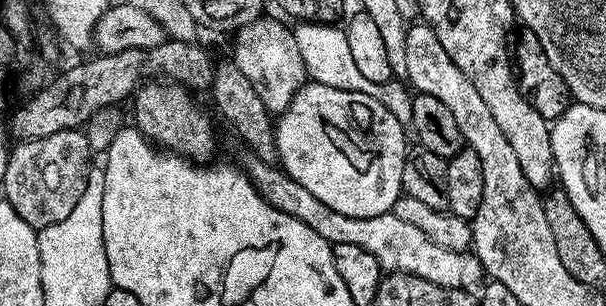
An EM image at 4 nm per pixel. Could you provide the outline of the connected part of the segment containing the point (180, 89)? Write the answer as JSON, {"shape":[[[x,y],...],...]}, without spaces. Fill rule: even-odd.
{"shape":[[[163,80],[145,82],[130,99],[132,118],[136,121],[133,122],[135,129],[161,151],[177,154],[197,164],[211,163],[216,152],[216,134],[212,131],[213,115],[208,115],[196,103],[196,98],[197,95],[187,86]]]}

